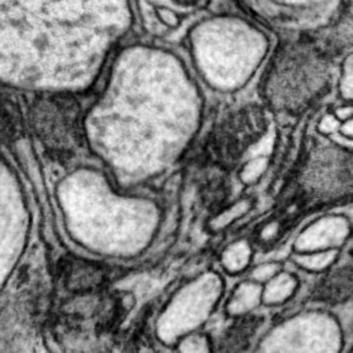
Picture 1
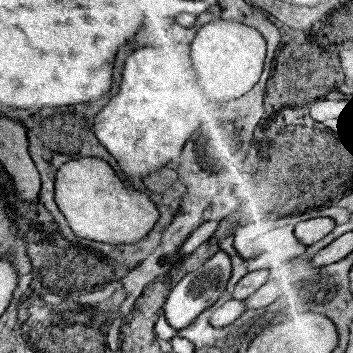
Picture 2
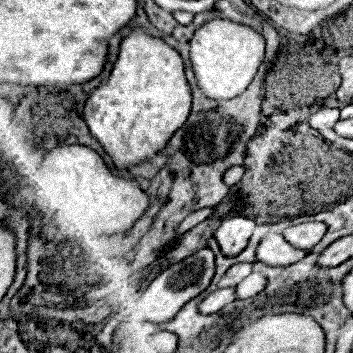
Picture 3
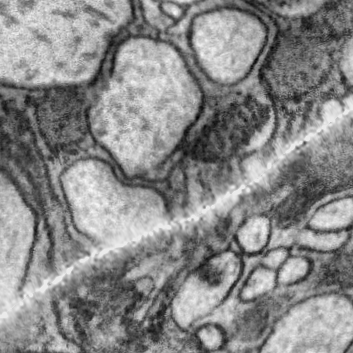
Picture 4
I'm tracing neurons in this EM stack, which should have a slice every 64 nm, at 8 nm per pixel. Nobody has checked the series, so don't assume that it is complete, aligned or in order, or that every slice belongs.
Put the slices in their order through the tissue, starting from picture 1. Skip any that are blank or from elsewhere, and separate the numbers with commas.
1, 4, 3, 2

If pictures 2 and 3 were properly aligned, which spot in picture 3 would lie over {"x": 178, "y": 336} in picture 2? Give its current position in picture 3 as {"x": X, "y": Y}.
{"x": 155, "y": 326}

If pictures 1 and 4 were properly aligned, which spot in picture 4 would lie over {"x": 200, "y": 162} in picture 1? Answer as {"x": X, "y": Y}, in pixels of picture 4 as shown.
{"x": 206, "y": 151}

